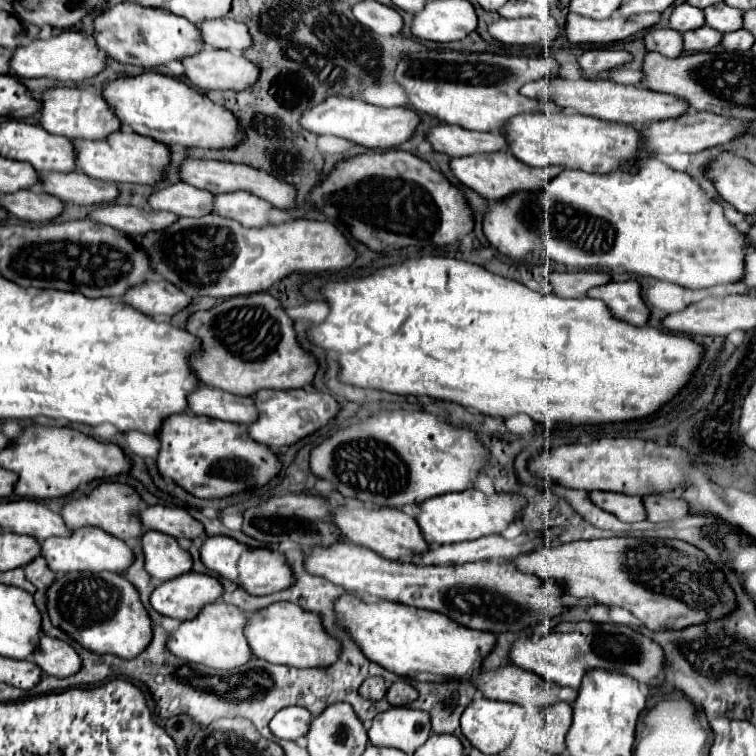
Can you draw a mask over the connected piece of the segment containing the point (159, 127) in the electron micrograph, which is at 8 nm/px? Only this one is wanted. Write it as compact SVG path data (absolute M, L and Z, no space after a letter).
M159 72L121 76L103 82L101 94L125 130L149 136L161 144L181 144L185 148L227 148L239 140L237 118L227 108L213 104L203 92L195 92L177 78Z

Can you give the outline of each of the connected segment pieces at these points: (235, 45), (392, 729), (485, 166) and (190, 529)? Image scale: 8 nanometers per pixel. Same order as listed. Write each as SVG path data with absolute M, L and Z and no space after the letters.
M233 18L201 20L195 26L201 32L203 48L207 50L227 50L231 54L245 56L245 48L251 46L251 36L247 34L245 24L235 22Z
M405 706L389 708L373 718L369 740L375 746L393 746L405 754L413 754L431 734L429 714Z
M489 152L489 154L473 154L473 156L461 156L461 158L451 158L449 168L453 176L473 192L481 194L487 200L501 200L503 196L509 196L517 190L535 190L535 188L545 188L547 182L557 176L563 168L561 166L549 166L549 168L531 168L511 154L505 152Z
M145 506L135 512L135 518L145 530L157 530L173 538L195 540L203 536L203 526L187 514L185 508L165 508L165 506Z

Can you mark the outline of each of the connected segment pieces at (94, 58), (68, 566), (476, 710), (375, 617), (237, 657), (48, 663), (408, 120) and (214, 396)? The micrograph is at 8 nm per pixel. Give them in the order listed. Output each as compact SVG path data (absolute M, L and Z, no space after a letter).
M63 30L61 34L55 34L51 38L35 38L29 44L17 46L13 50L13 56L9 60L9 68L19 78L55 78L55 80L73 80L81 82L89 76L95 76L105 66L105 58L97 52L97 46L93 38L83 38L77 30Z
M83 526L73 530L69 536L53 536L41 542L41 556L47 560L49 568L59 574L59 572L81 572L81 570L91 570L91 572L101 572L101 570L109 570L109 572L125 572L129 568L129 564L133 562L133 552L131 548L107 534L101 528L93 528L93 526Z
M475 698L463 712L461 716L461 732L465 734L465 738L479 748L485 754L499 754L501 750L505 750L513 736L515 736L515 726L517 726L517 718L525 718L525 714L521 716L521 706L511 704L511 702L497 702L497 700L489 700L489 698Z
M345 592L335 600L335 624L361 646L369 660L399 676L425 682L447 682L451 678L469 680L495 644L491 632L465 628L441 612L421 610L383 598L369 600L355 592Z
M213 602L203 606L197 618L181 622L181 626L169 634L167 650L173 656L189 662L199 662L209 668L231 670L245 664L251 658L251 650L243 636L243 626L245 626L245 616L239 608L225 602Z
M41 634L39 648L33 654L33 662L49 676L67 678L81 668L81 658L77 652L63 640Z
M329 96L321 104L315 104L313 108L305 110L299 120L301 128L313 134L329 134L329 136L339 136L345 138L353 144L365 146L365 148L395 148L403 144L413 132L415 126L419 124L419 116L409 110L409 108L383 108L383 106L373 106L361 100L351 100L343 96Z
M199 384L195 392L187 396L187 412L237 424L251 424L257 420L257 410L251 396L235 396L205 384Z

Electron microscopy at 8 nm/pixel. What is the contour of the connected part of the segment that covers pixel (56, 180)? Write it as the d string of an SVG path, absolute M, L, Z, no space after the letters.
M79 170L41 174L37 186L39 190L57 196L63 202L73 202L83 206L111 202L119 194L117 184L89 178Z

